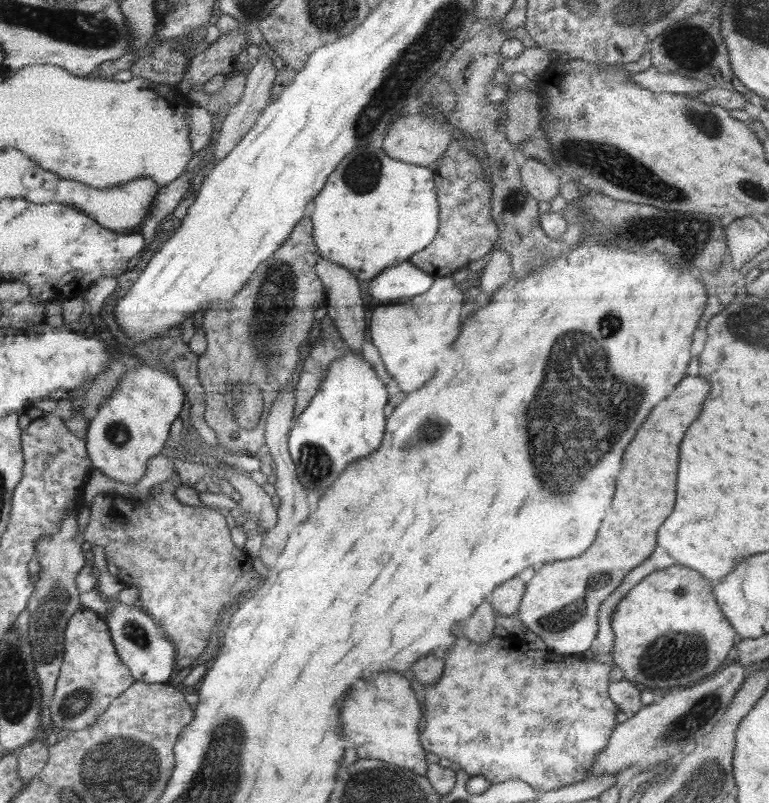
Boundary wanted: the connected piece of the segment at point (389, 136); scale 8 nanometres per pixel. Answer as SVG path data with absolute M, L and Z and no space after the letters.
M424 110L413 115L401 114L390 126L381 147L392 158L413 165L428 167L429 164L443 156L442 154L448 150L450 142L454 140L453 130L450 130L449 123L446 121L445 124L442 124L436 121L436 117L424 113Z

